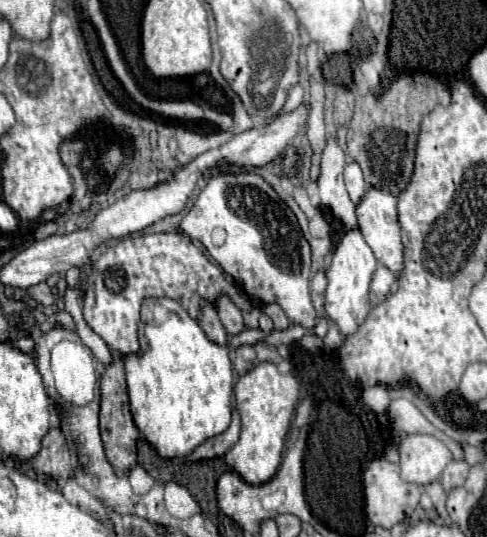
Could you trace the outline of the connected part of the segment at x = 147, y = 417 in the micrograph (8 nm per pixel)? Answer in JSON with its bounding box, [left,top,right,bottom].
[123,299,233,457]

